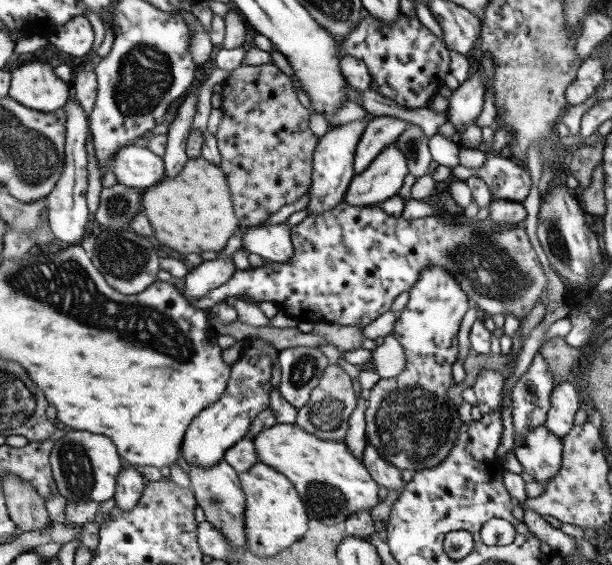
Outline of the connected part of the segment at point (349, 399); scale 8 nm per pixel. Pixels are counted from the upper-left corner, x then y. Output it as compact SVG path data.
M331 364L331 366L327 366L327 370L325 370L319 384L310 392L308 403L298 409L295 423L317 438L343 443L343 439L345 439L345 435L349 430L351 413L357 403L353 380L343 368Z

